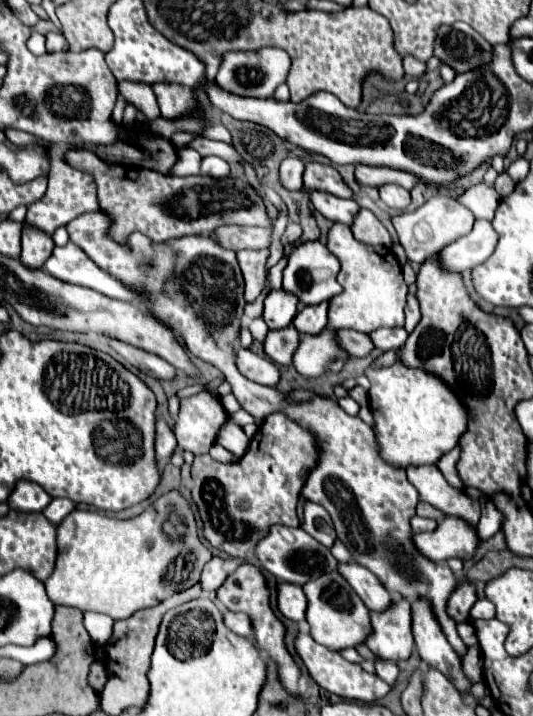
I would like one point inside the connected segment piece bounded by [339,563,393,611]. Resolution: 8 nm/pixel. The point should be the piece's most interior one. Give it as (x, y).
(376, 598)

